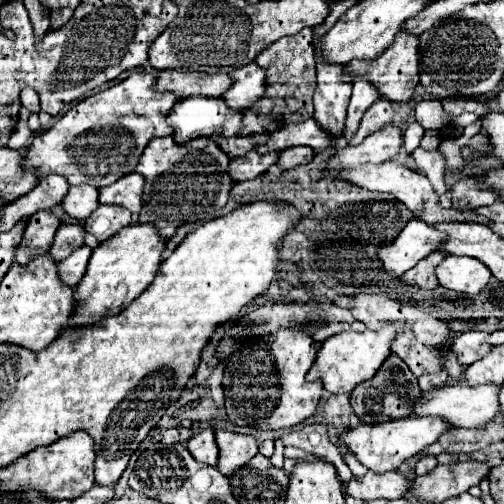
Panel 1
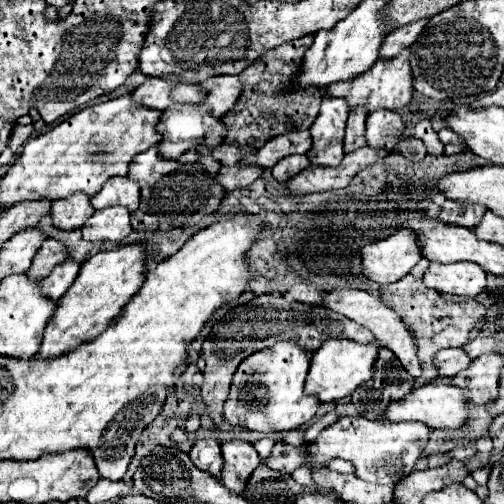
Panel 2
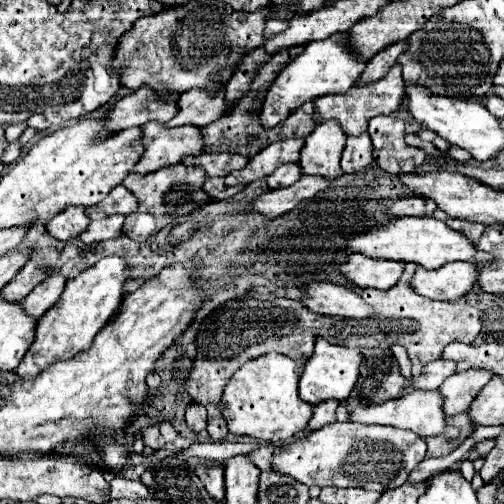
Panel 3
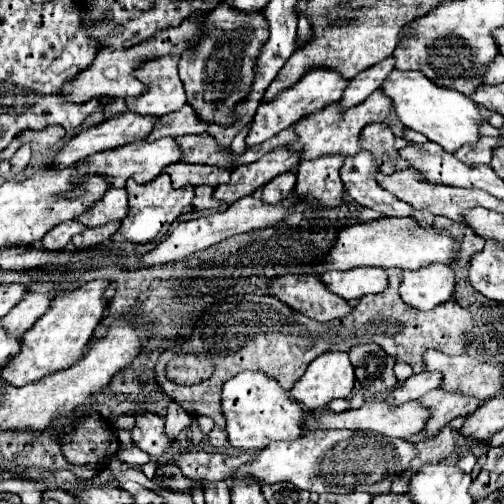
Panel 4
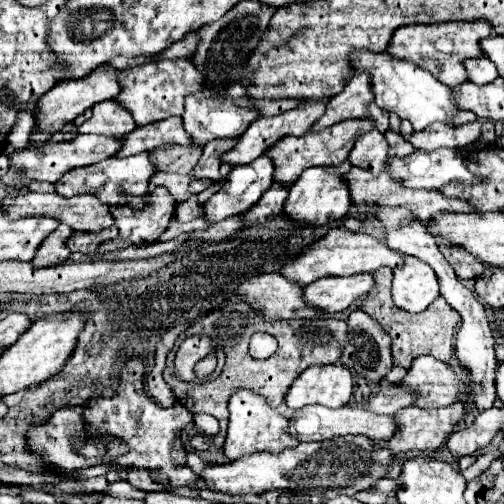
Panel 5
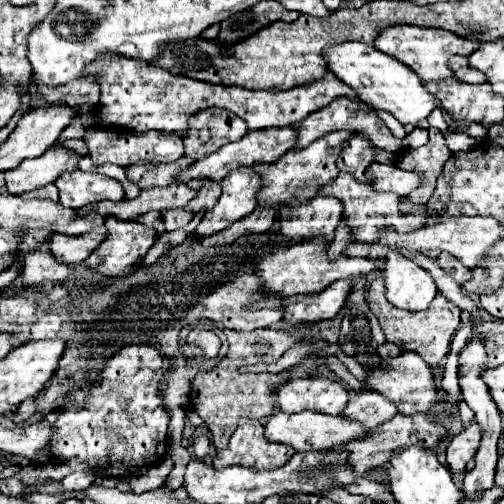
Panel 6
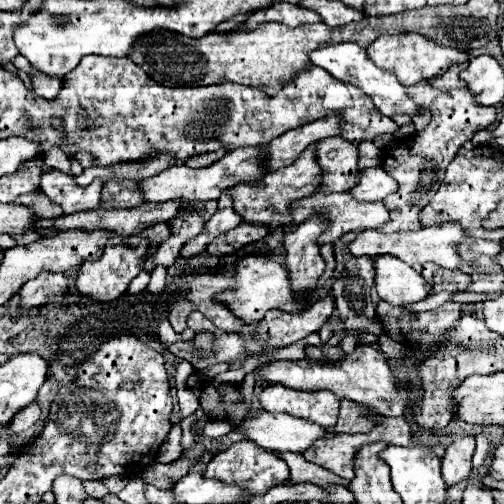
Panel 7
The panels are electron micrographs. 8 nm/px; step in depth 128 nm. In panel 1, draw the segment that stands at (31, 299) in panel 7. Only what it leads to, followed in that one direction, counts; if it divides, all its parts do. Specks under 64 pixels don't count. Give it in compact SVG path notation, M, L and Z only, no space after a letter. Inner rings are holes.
M88 184L72 186L68 190L68 194L64 196L62 206L70 218L84 220L86 216L90 216L98 208L98 190Z

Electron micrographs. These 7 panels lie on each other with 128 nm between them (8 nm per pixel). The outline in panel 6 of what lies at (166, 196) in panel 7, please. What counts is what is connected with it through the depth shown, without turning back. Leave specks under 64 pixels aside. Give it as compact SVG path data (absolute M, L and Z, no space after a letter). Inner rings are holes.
M294 126L292 128L268 128L268 130L260 130L260 132L248 132L242 140L226 144L224 148L220 148L220 152L214 152L212 156L206 156L204 160L194 162L184 172L178 172L174 182L186 184L190 180L200 180L200 178L206 178L206 180L212 180L212 182L222 182L228 176L228 172L232 172L236 168L252 166L252 164L258 164L258 162L266 162L266 164L276 162L280 156L284 156L288 150L292 150L294 144L296 144L296 128Z

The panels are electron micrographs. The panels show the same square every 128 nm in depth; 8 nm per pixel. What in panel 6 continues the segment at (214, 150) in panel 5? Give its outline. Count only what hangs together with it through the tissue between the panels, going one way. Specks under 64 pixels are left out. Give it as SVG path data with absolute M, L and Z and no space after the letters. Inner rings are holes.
M198 180L198 182L188 182L188 186L192 190L196 190L198 194L196 194L196 198L192 198L184 206L186 212L192 212L192 214L202 212L202 214L206 214L216 206L216 202L220 198L220 184L208 184L208 180Z

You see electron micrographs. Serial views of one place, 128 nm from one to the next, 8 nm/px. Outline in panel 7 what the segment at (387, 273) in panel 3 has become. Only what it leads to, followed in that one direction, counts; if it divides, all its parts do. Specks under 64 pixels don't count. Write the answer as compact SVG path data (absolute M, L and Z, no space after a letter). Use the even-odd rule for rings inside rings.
M326 296L308 310L296 314L272 310L264 320L260 320L260 324L254 326L252 334L270 344L272 348L284 348L306 338L312 332L318 332L322 324L330 318L332 310L334 310L332 296Z

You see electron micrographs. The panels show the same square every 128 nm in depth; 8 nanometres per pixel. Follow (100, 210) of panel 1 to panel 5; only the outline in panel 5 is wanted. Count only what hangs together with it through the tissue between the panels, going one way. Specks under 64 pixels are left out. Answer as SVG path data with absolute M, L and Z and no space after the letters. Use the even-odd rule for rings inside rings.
M112 226L112 228L104 228L104 232L74 232L68 240L66 240L66 246L70 248L70 252L80 252L80 254L90 254L94 252L102 242L106 240L112 240L118 236L118 230Z

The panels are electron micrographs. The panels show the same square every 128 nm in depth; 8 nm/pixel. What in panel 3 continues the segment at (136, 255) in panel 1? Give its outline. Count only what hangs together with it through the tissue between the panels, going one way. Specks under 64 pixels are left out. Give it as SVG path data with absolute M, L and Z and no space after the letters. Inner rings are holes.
M106 256L96 266L84 270L78 278L68 280L60 300L36 322L36 338L14 374L30 380L58 360L70 360L78 352L88 350L94 336L104 328L110 316L122 304L122 288L128 280L128 266L120 256Z

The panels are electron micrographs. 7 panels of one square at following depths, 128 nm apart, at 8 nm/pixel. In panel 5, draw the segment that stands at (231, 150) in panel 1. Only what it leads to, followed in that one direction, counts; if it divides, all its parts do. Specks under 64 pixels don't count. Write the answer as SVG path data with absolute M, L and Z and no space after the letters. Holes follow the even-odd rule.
M158 172L150 178L150 184L148 184L148 192L146 194L152 194L156 186L164 186L168 188L168 192L172 194L172 198L176 202L184 202L192 196L192 194L200 194L202 190L208 188L208 180L192 180L192 176L168 176L164 172Z

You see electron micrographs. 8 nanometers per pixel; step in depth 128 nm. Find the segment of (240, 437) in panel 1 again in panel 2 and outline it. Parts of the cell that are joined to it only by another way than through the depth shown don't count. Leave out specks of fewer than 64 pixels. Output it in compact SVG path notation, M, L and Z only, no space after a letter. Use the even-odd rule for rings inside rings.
M236 440L222 444L222 456L224 456L222 484L230 490L230 494L242 496L248 478L260 464L258 452L254 450L252 444Z

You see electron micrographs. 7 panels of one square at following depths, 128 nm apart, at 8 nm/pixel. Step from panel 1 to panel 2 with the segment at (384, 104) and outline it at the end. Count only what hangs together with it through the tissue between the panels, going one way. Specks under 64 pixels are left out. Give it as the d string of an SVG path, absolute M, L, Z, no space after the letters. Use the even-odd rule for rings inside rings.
M376 110L366 118L366 140L372 148L384 148L402 156L410 156L410 140L404 138L404 120L398 112Z

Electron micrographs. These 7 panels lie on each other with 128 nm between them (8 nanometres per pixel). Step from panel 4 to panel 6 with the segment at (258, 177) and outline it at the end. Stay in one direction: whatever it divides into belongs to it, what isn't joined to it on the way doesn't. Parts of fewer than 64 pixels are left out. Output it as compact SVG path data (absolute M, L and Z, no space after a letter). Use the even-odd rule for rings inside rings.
M236 168L222 182L222 196L212 212L202 218L192 238L212 236L232 222L248 216L256 208L256 192L260 190L260 178L252 168Z

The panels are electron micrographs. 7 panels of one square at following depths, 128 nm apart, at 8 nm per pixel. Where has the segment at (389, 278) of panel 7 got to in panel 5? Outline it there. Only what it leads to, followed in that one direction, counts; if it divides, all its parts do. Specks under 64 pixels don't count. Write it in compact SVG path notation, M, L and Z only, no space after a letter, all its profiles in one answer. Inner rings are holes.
M404 256L404 266L394 270L394 304L406 312L424 312L438 294L438 280L432 268L422 260Z

